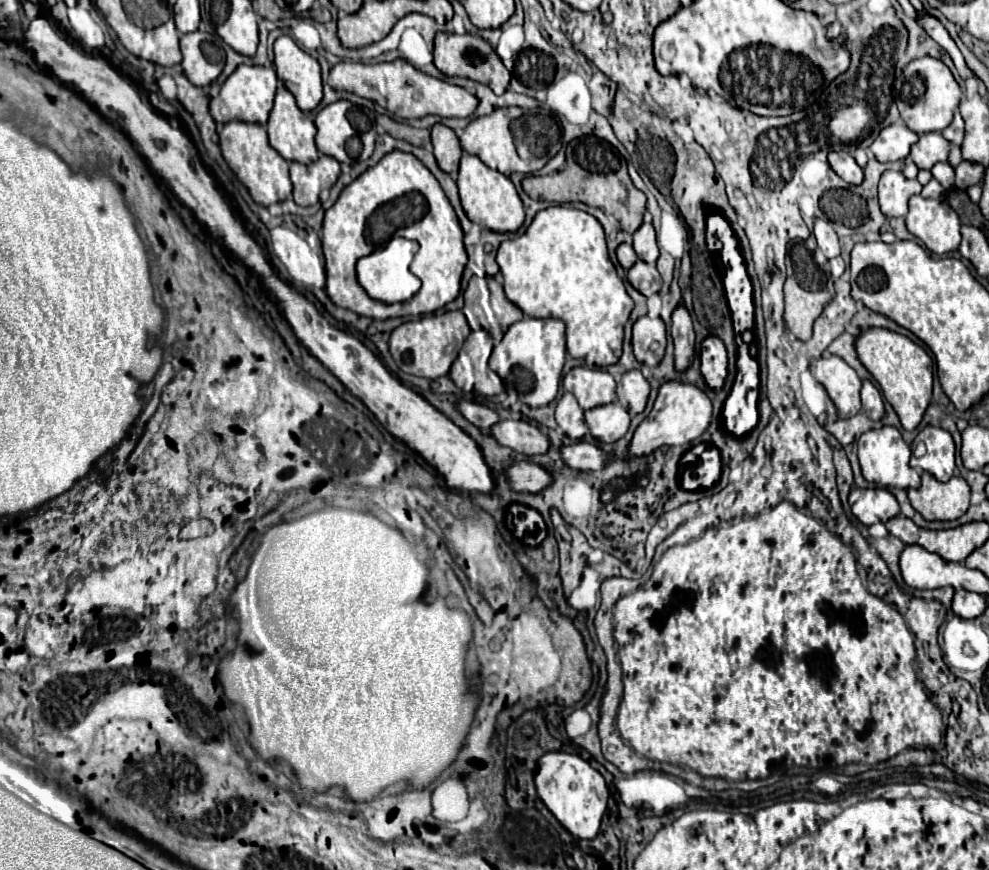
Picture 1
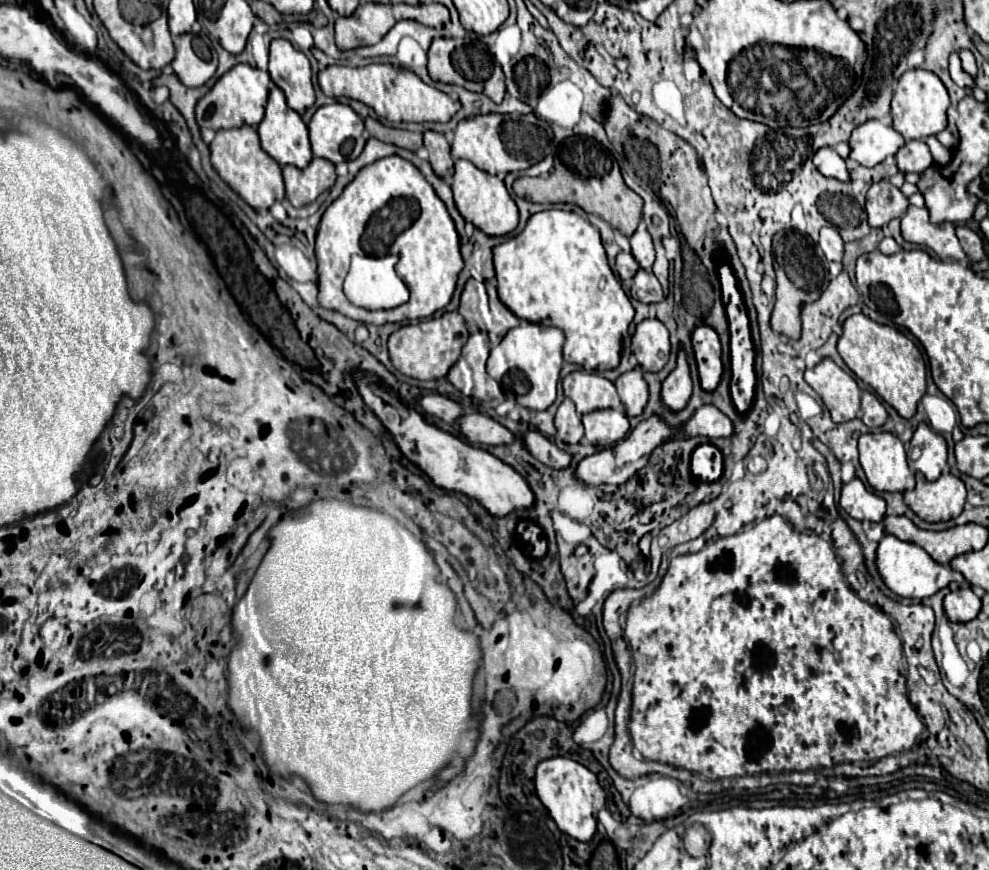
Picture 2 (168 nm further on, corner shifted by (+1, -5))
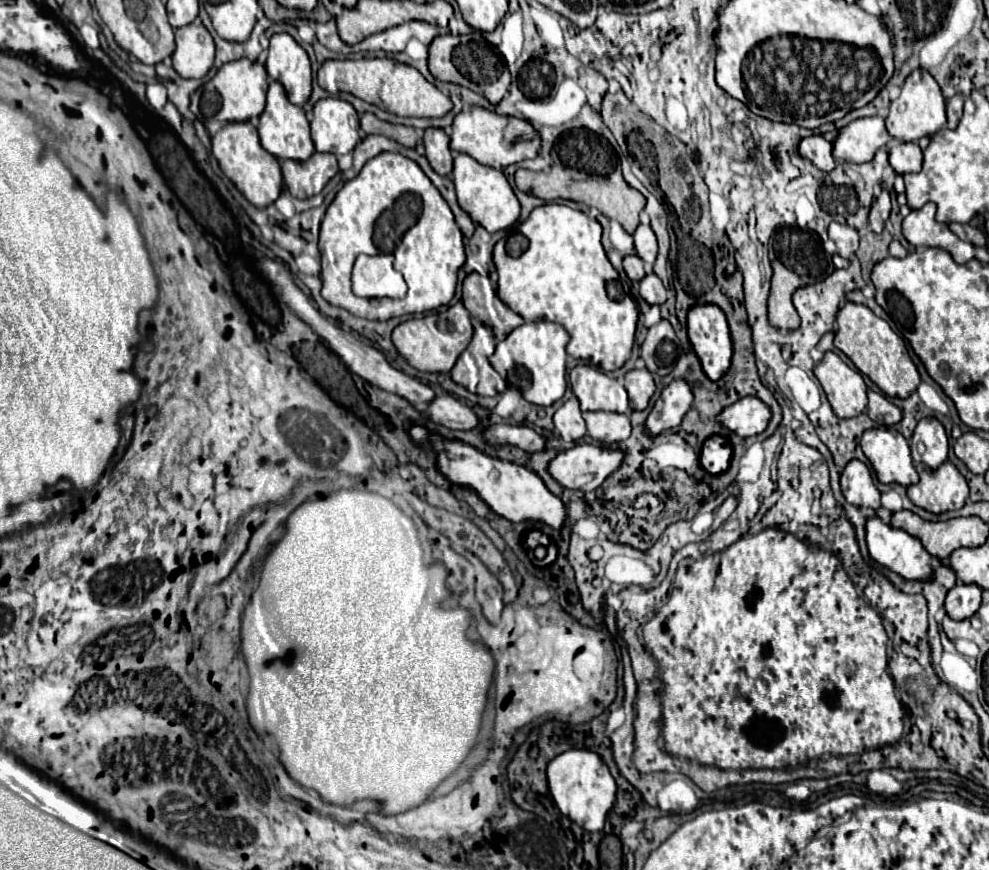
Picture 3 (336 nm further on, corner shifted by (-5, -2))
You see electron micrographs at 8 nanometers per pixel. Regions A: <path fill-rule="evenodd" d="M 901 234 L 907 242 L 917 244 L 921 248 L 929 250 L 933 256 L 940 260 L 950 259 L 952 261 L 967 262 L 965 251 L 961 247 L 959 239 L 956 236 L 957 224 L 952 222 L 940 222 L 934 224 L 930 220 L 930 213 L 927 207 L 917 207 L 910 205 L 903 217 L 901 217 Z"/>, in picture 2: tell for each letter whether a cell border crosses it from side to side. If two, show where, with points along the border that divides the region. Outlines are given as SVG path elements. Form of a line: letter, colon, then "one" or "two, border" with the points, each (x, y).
A: one

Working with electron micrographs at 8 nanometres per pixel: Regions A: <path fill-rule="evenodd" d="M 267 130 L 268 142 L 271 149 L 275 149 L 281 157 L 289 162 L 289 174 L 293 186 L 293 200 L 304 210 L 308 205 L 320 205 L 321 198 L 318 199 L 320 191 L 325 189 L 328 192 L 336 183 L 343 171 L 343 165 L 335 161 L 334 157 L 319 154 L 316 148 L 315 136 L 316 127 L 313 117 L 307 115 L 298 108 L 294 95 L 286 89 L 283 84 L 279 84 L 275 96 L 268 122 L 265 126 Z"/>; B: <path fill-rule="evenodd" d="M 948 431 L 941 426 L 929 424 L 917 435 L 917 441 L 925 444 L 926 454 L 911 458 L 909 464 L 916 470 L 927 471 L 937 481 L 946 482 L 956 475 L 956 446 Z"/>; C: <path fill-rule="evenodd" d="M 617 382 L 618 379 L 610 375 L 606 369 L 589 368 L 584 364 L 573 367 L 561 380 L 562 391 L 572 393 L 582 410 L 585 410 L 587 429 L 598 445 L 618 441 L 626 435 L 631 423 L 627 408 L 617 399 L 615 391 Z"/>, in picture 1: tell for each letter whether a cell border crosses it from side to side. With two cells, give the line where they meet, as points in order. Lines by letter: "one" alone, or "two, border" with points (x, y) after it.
A: two, border (319, 154), (307, 164), (296, 160), (289, 162)
B: one
C: two, border (617, 401), (607, 402), (585, 410)

